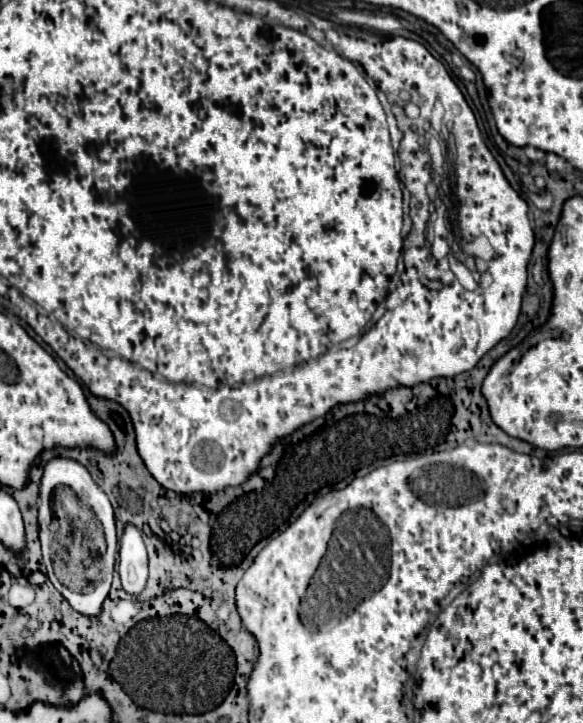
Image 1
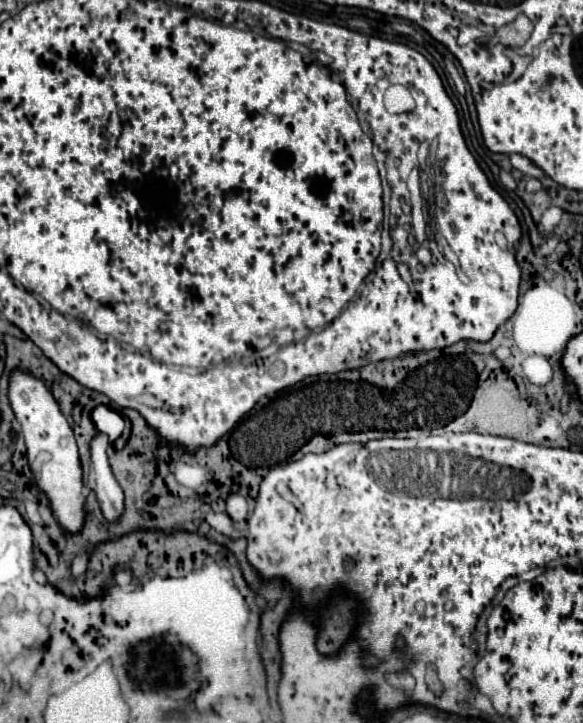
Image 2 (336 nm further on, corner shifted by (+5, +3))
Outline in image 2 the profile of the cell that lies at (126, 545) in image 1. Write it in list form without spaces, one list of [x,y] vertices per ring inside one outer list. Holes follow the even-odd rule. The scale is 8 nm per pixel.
[[[96,433],[90,441],[92,489],[96,491],[104,517],[110,523],[116,523],[124,511],[124,493],[110,469],[106,447],[108,447],[108,437],[104,433]]]

